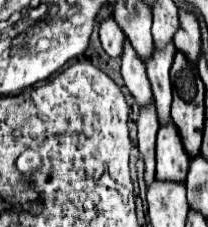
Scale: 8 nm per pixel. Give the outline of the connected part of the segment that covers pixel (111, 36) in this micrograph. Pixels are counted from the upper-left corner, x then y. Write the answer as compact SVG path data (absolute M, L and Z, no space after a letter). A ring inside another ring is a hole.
M113 18L105 20L101 24L101 32L99 34L101 34L101 44L103 44L103 50L107 52L107 56L109 58L121 58L123 44L125 44L125 34L117 26L117 22Z

